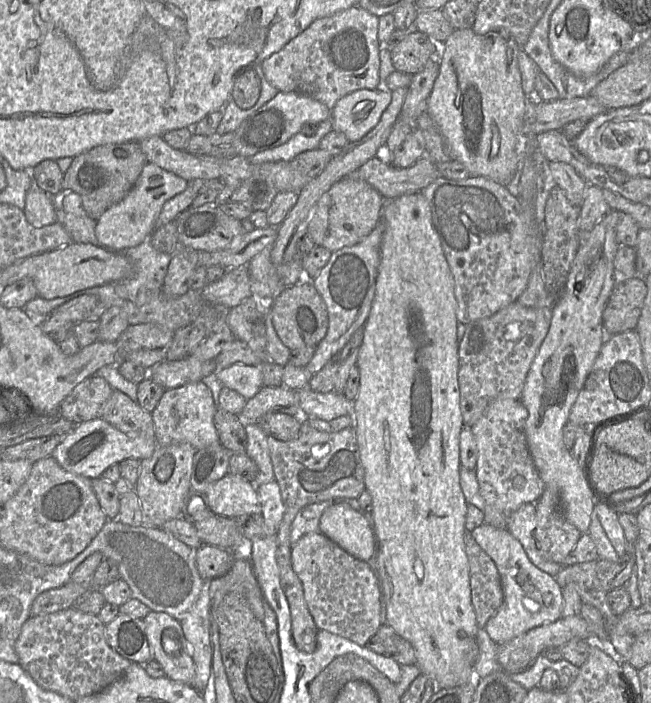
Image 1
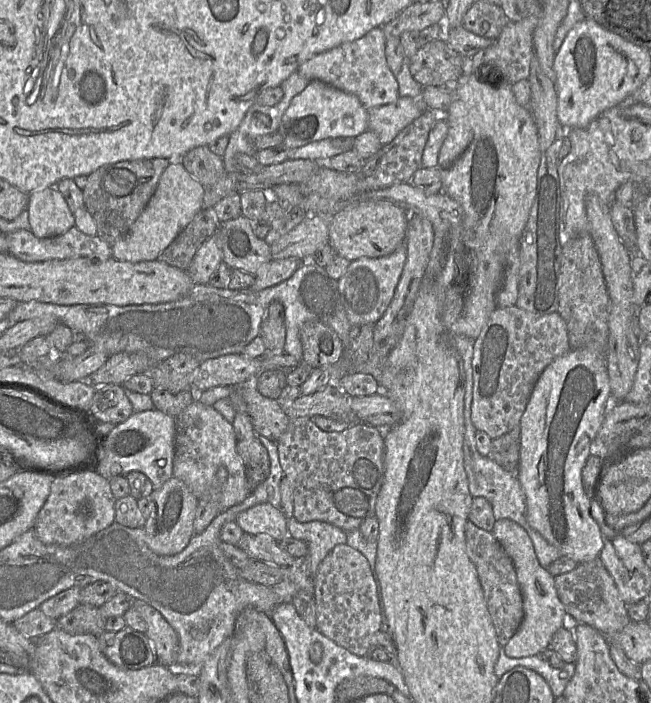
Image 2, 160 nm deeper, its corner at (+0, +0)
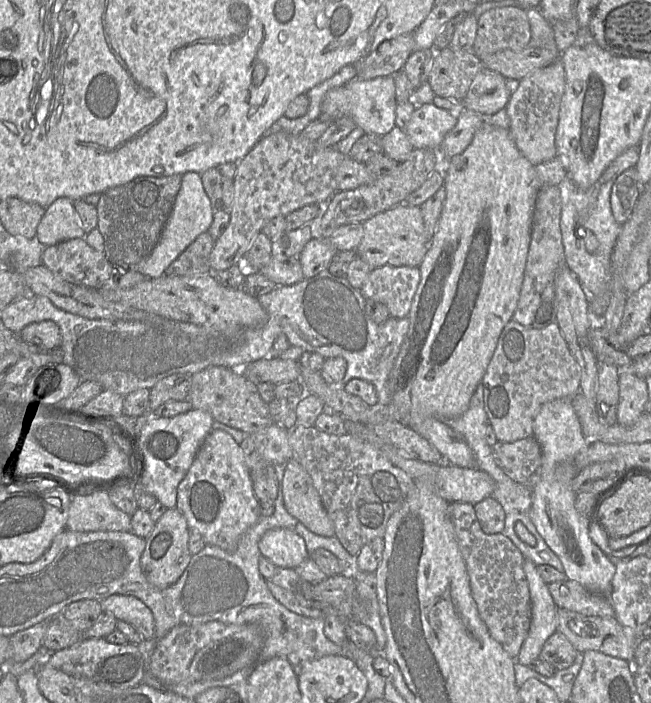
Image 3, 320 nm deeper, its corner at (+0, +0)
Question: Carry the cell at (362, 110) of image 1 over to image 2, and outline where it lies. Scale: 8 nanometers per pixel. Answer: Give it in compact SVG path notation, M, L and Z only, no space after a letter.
M405 96L392 104L368 108L368 130L375 132L383 145L387 144L426 108L430 109L420 98Z

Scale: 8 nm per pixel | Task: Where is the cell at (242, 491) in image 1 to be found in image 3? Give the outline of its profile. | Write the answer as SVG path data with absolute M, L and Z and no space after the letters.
M276 528L264 533L259 541L261 555L273 564L295 569L310 558L304 539L295 530Z

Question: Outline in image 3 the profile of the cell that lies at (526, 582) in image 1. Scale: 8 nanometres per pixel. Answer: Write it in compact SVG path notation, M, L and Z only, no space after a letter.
M525 558L523 570L528 582L531 601L531 624L516 662L530 664L538 658L547 639L557 631L557 610L548 585L541 578L537 566Z

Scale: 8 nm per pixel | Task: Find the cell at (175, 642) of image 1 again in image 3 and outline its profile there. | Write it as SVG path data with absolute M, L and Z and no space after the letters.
M114 594L101 601L102 612L112 613L117 620L132 624L143 641L154 639L155 620L152 611L138 598Z

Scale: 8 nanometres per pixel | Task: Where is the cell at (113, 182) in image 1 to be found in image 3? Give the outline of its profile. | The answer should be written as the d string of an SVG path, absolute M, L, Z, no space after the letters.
M181 175L139 176L100 194L96 205L98 224L104 240L104 254L113 265L129 270L136 270L138 264L148 257L159 243L163 231L170 219L175 199L181 188Z

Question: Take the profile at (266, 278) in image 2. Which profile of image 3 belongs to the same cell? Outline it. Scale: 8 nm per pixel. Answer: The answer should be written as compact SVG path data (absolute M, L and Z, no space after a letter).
M312 238L298 256L305 278L311 278L321 271L328 270L337 251L338 248L328 239Z

